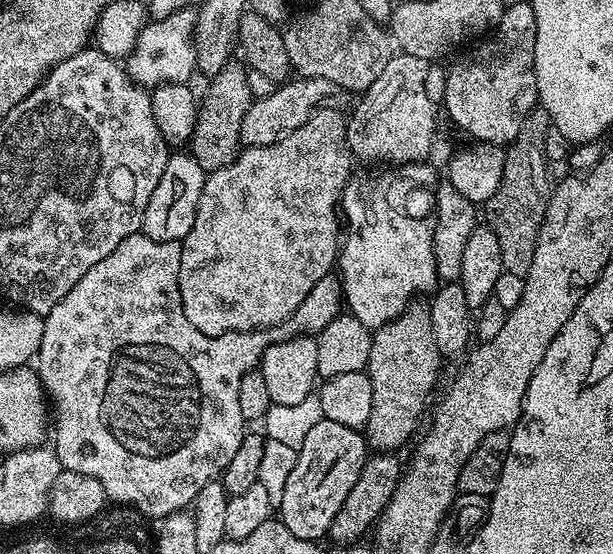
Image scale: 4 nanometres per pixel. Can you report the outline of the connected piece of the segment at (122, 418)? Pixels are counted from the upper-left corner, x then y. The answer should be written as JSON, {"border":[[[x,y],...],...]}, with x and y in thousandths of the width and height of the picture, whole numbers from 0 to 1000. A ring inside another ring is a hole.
{"border":[[[235,419],[215,421],[212,428],[201,431],[201,439],[194,439],[194,446],[188,446],[188,453],[181,453],[181,460],[175,460],[175,468],[162,468],[162,475],[155,475],[155,482],[148,482],[148,489],[142,489],[142,496],[135,496],[135,504],[129,504],[129,511],[122,511],[122,518],[116,518],[116,525],[109,525],[109,532],[103,532],[103,540],[96,540],[96,547],[90,547],[90,554],[72,567],[70,619],[57,646],[60,677],[83,726],[83,796],[86,789],[85,801],[100,832],[100,845],[114,847],[129,857],[148,857],[148,865],[162,865],[179,906],[225,919],[238,937],[268,937],[281,926],[307,921],[325,886],[331,886],[338,872],[356,866],[365,856],[370,836],[377,836],[383,814],[390,814],[390,800],[396,800],[403,780],[403,762],[390,738],[392,686],[424,661],[426,644],[436,626],[449,616],[467,616],[470,608],[524,601],[527,590],[533,590],[533,583],[540,583],[540,576],[546,576],[560,558],[556,509],[548,498],[538,496],[520,504],[520,511],[507,518],[501,540],[494,540],[494,547],[488,547],[488,554],[481,554],[476,569],[457,587],[447,587],[444,594],[411,594],[401,601],[365,601],[356,608],[339,608],[299,569],[289,516],[294,473],[295,437],[254,435],[238,428]]]}

